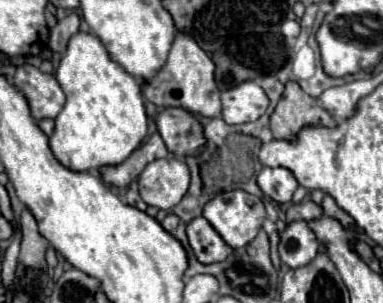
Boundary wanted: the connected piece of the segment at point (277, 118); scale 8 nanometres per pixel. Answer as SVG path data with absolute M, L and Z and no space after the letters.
M290 81L286 83L284 95L270 115L270 129L274 133L274 139L294 141L300 129L308 125L336 127L336 121L326 109L320 107L316 99L306 95L298 83Z

